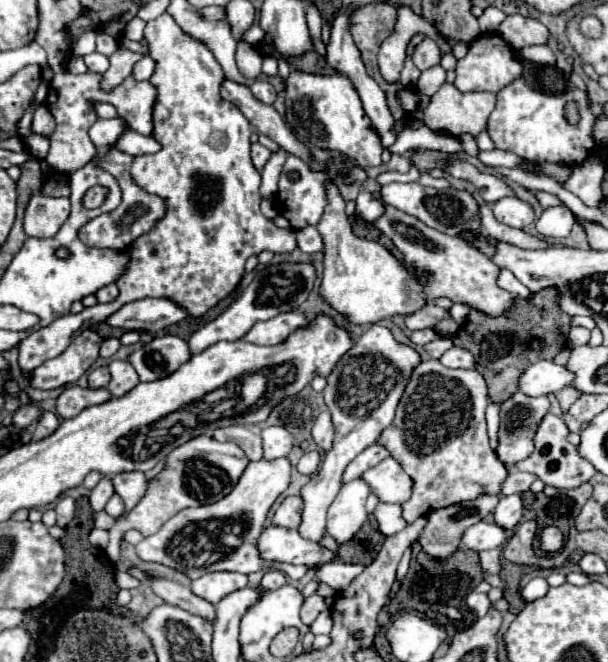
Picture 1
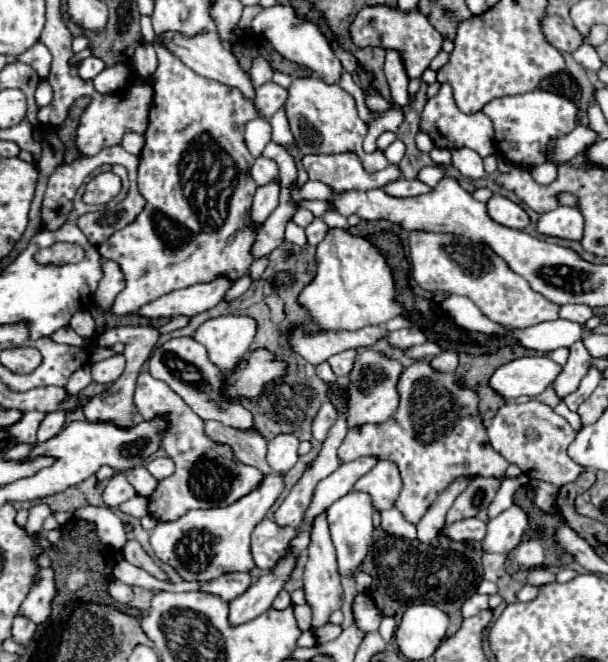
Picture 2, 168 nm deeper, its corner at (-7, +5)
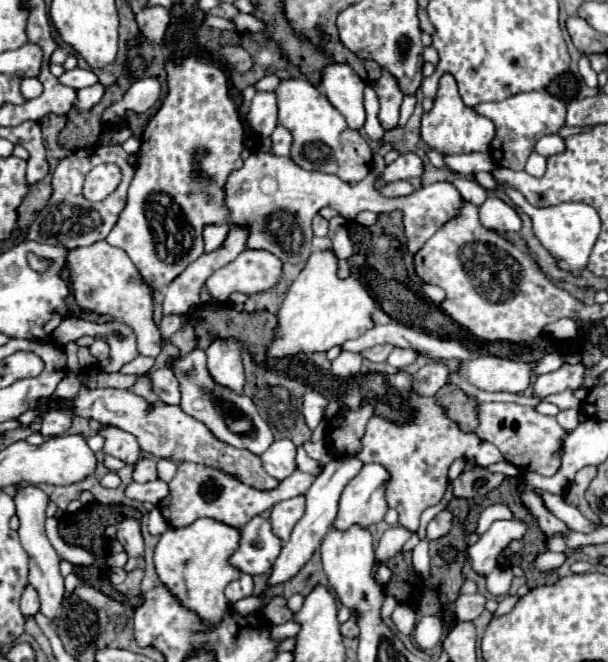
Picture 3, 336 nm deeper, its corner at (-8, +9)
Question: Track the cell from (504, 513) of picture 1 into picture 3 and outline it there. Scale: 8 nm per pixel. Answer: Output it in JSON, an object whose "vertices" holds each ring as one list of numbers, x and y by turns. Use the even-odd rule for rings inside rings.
{"vertices":[[518,519,510,521,496,521,470,549,468,549,468,559,472,563,472,571,476,571,482,577,488,577,492,569,498,563,498,555,502,549,514,541,522,539,526,533,526,525]]}

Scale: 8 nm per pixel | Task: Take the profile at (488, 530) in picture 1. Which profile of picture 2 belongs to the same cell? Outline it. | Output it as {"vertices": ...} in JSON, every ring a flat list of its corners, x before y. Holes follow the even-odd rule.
{"vertices":[[477,517,461,519,461,521,455,521,453,525,445,527,443,533,453,541,471,541,471,539,483,541,487,535,487,523,477,519]]}

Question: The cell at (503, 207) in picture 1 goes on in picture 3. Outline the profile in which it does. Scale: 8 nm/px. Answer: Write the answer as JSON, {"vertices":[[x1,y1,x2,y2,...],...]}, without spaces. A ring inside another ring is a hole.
{"vertices":[[494,195,480,205,480,223,496,233,518,233,522,227,516,211]]}

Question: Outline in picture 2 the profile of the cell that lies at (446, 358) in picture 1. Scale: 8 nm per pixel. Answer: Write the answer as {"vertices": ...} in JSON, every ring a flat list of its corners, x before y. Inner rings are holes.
{"vertices":[[443,351,443,353,435,355,429,363,435,369,441,369,441,371,455,371,457,365,459,365,459,357,457,357,455,351]]}

